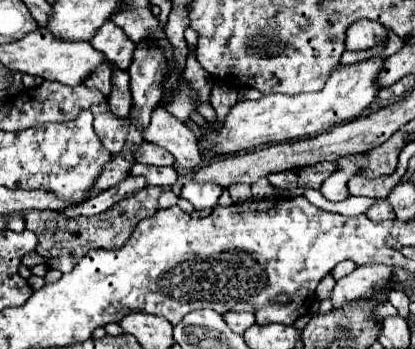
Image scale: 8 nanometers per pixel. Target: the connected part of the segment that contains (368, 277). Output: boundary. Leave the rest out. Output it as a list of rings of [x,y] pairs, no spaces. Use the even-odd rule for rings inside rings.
[[[383,266],[355,268],[349,276],[337,280],[331,292],[333,310],[339,310],[351,302],[365,300],[369,296],[383,292],[389,280],[391,280],[391,268],[383,268]]]

